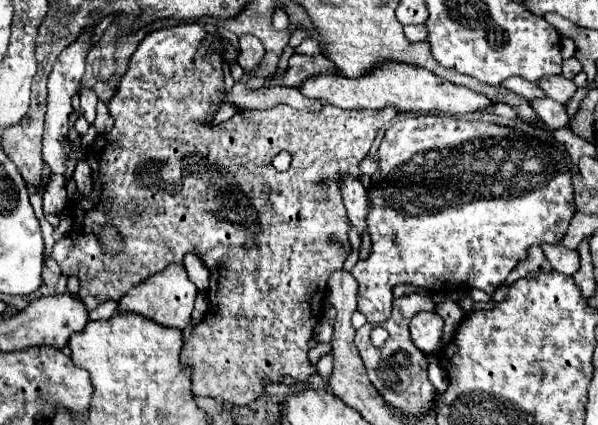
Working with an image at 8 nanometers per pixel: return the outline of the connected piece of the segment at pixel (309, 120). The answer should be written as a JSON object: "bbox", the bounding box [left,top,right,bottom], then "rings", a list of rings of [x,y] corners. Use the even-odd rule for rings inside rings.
{"bbox":[51,22,399,404],"rings":[[[193,22],[193,24],[179,24],[179,26],[155,30],[143,38],[143,42],[139,44],[137,52],[133,54],[133,58],[129,62],[127,74],[121,78],[119,90],[115,92],[113,100],[109,102],[111,116],[115,118],[115,126],[113,126],[111,134],[97,136],[97,140],[87,150],[87,154],[89,154],[87,164],[91,166],[93,180],[95,180],[93,196],[81,198],[81,202],[75,202],[75,206],[71,206],[73,208],[73,212],[71,212],[73,214],[73,228],[69,230],[67,238],[59,240],[53,246],[51,256],[53,256],[53,260],[57,260],[63,274],[67,274],[67,276],[77,274],[81,278],[79,296],[83,298],[85,306],[89,310],[93,310],[97,304],[101,304],[105,300],[119,300],[121,296],[125,296],[133,286],[137,286],[145,278],[165,270],[165,266],[169,266],[169,264],[183,262],[183,256],[187,252],[195,252],[203,260],[203,264],[209,268],[211,278],[209,278],[209,290],[207,290],[209,316],[205,316],[203,322],[193,328],[191,340],[181,352],[181,358],[185,362],[189,362],[189,366],[193,368],[193,382],[191,382],[193,396],[209,396],[209,398],[215,398],[219,402],[249,404],[265,392],[265,386],[261,384],[263,378],[269,378],[271,382],[279,382],[283,376],[291,376],[297,382],[307,382],[309,376],[313,376],[317,372],[317,368],[307,358],[309,340],[313,338],[315,326],[319,324],[319,320],[323,318],[323,312],[325,312],[323,308],[325,308],[327,280],[329,280],[331,272],[343,268],[343,262],[347,260],[347,256],[351,252],[351,244],[349,244],[351,222],[347,218],[347,208],[345,208],[343,198],[341,198],[341,180],[345,176],[353,176],[353,178],[361,176],[359,162],[367,156],[367,152],[375,140],[377,130],[383,124],[391,122],[399,112],[397,112],[397,108],[341,110],[337,106],[325,106],[321,112],[301,112],[301,110],[293,110],[289,106],[275,106],[271,110],[241,110],[233,118],[229,118],[227,122],[211,126],[211,124],[207,124],[207,112],[213,104],[223,102],[225,84],[223,84],[221,54],[219,52],[205,52],[205,48],[201,48],[201,40],[205,40],[205,36],[207,36],[205,28],[199,22]],[[283,150],[287,150],[293,158],[291,168],[287,172],[277,172],[271,162]],[[95,222],[101,226],[109,224],[109,226],[117,228],[117,232],[123,238],[123,248],[119,254],[105,252],[101,240],[95,236],[95,232],[91,228]]]}

